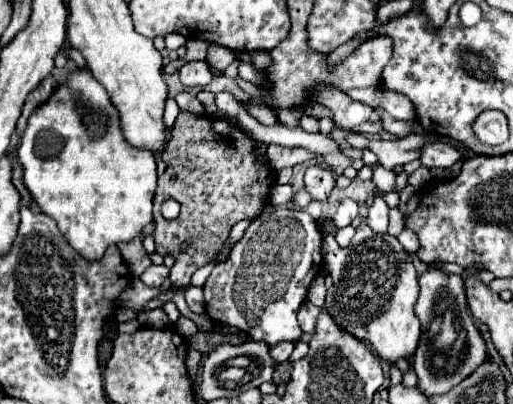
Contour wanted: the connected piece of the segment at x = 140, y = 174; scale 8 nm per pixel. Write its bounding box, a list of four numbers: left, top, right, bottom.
[18,69,156,261]

